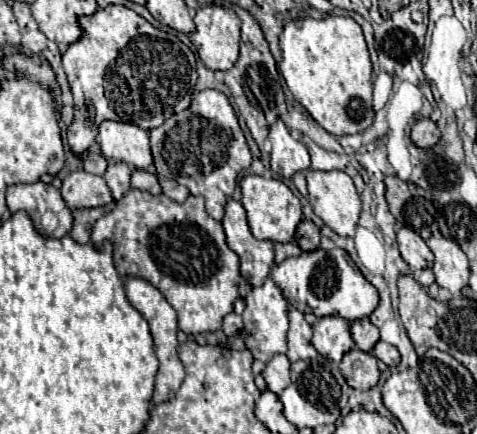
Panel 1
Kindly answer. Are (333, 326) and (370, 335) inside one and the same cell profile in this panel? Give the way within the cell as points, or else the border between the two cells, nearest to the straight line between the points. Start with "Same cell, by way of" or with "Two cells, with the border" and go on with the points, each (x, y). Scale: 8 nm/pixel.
Two cells, with the border (351, 322), (350, 335), (354, 340), (355, 348)

